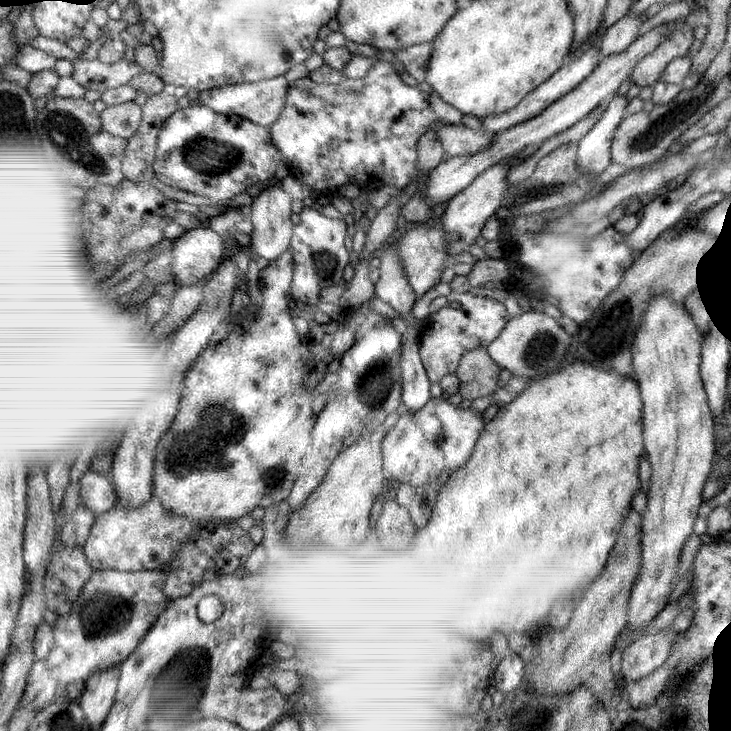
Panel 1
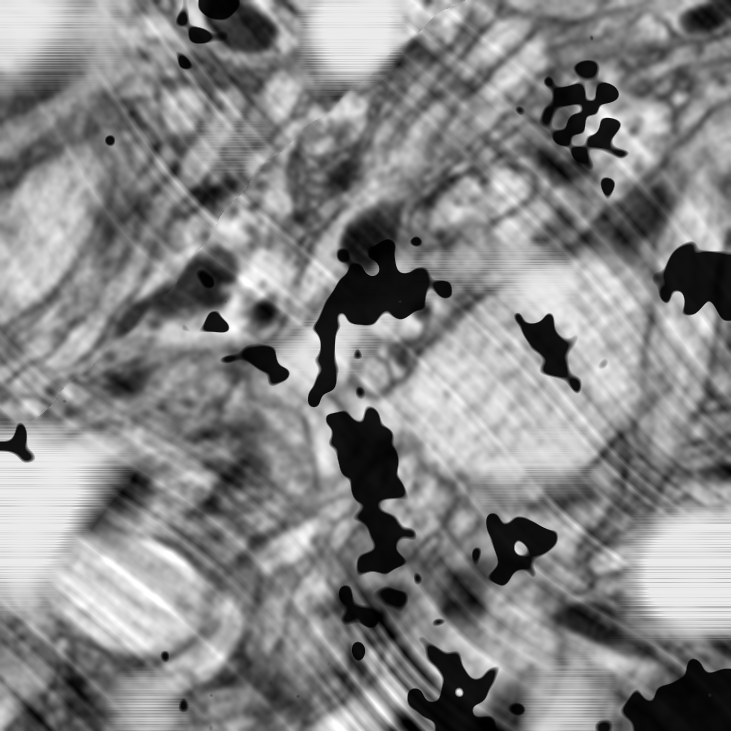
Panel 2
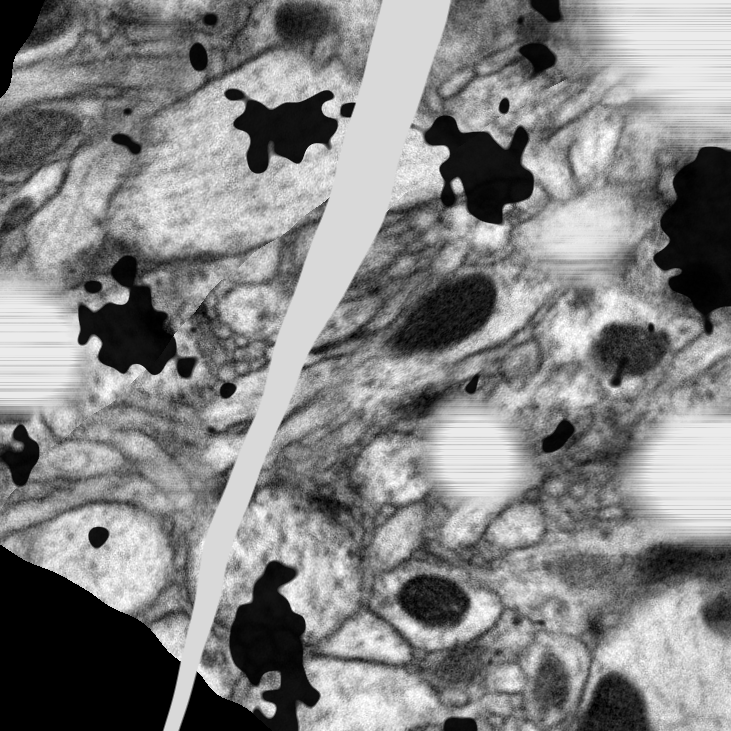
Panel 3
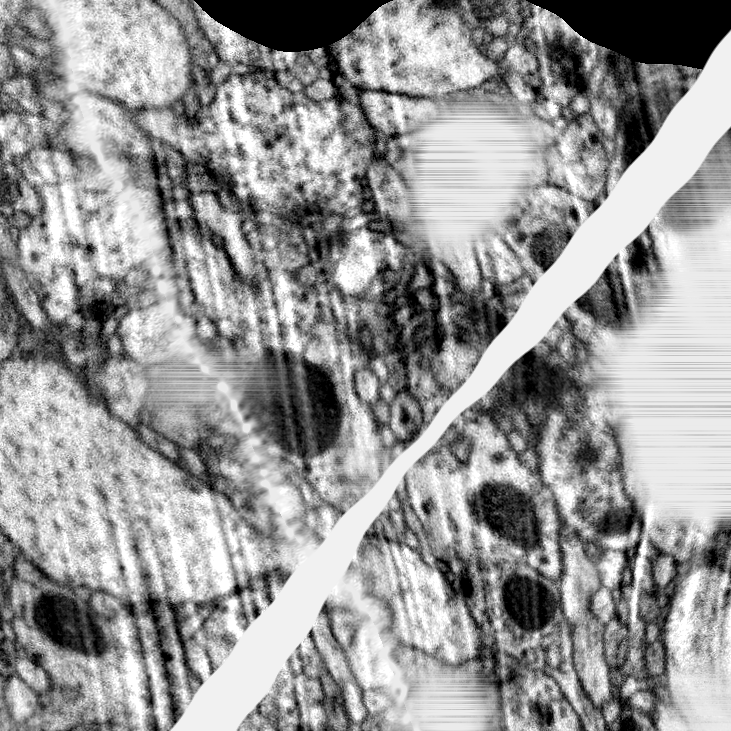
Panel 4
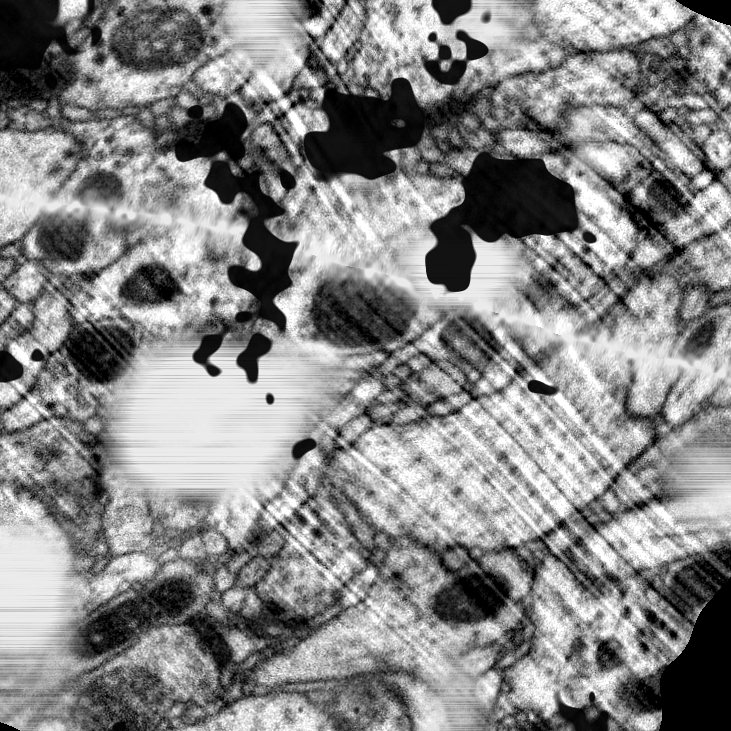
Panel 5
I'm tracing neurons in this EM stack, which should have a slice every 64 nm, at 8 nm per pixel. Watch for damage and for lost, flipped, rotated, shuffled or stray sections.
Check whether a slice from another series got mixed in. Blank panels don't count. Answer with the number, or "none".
none

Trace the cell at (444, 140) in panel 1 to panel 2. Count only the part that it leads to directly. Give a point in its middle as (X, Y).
(554, 3)

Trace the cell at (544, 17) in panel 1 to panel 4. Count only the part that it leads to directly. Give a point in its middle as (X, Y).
(126, 45)

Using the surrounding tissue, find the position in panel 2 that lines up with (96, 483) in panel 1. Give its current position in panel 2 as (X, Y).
(50, 335)

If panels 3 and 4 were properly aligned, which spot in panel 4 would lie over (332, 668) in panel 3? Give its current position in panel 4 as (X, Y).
(373, 80)

